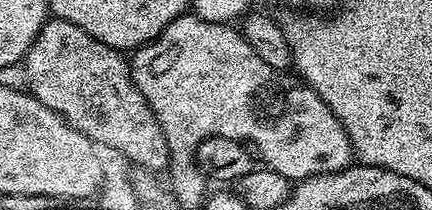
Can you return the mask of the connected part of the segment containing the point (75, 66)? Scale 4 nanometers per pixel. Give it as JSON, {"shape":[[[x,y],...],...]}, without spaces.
{"shape":[[[52,16],[44,23],[34,44],[24,55],[22,69],[28,77],[27,89],[30,93],[42,104],[46,104],[46,108],[61,114],[78,132],[95,142],[97,147],[109,146],[110,149],[125,154],[133,162],[131,165],[141,170],[167,171],[170,148],[166,144],[166,136],[150,104],[146,104],[142,92],[138,92],[138,88],[133,84],[129,63],[121,51],[94,40],[94,36],[90,36],[82,28]]]}

